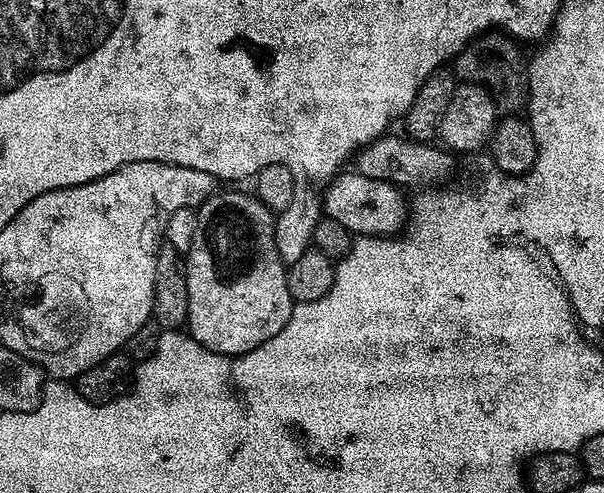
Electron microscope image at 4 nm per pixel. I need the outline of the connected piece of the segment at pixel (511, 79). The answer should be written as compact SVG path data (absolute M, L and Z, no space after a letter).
M490 31L470 42L452 61L455 78L475 83L492 90L497 108L502 111L518 111L527 104L530 79L528 57L522 54L523 46L515 38L502 31Z

